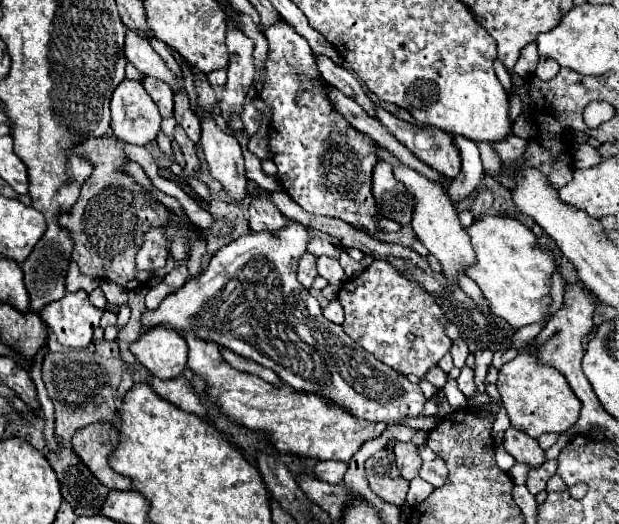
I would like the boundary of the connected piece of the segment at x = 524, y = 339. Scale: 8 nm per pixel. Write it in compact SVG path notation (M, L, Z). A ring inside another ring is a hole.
M536 323L520 328L512 336L512 348L522 350L542 331L544 327L545 323Z

